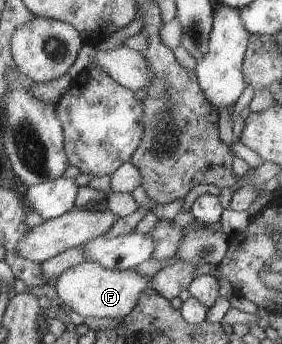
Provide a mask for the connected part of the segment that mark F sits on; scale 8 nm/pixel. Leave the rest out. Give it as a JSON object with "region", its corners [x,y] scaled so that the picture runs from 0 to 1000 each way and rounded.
{"region":[[[301,762],[227,788],[199,817],[202,860],[291,922],[394,924],[436,930],[493,887],[496,858],[528,837],[535,811],[475,785],[397,785],[337,762]]]}

